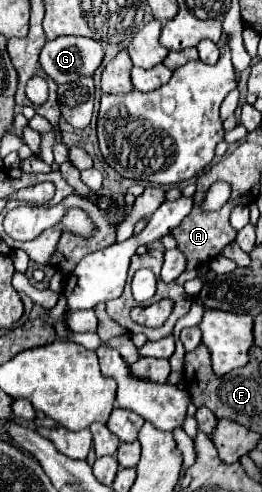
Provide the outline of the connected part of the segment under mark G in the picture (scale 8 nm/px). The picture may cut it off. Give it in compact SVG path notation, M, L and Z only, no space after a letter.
M58 37L48 41L40 53L44 73L58 85L72 83L78 77L94 75L104 59L100 41L86 37Z

